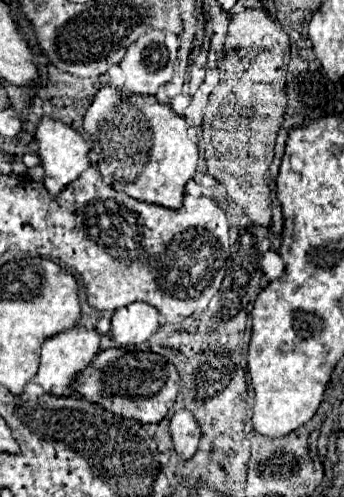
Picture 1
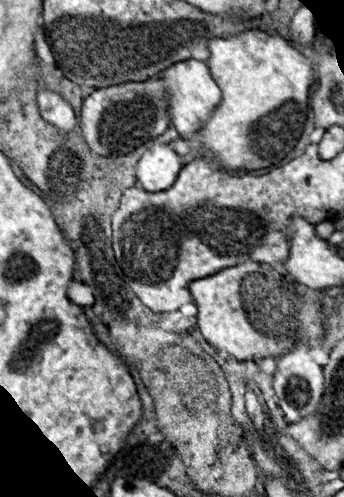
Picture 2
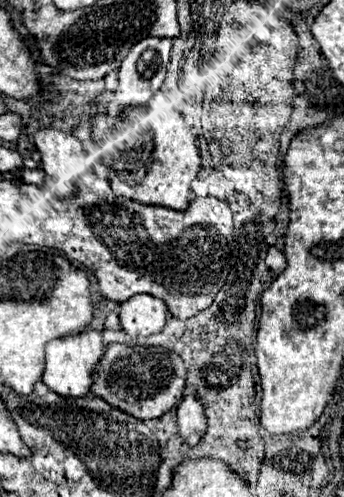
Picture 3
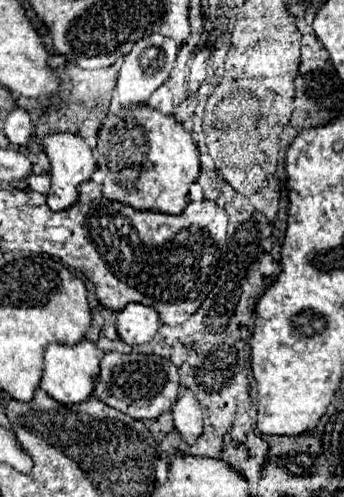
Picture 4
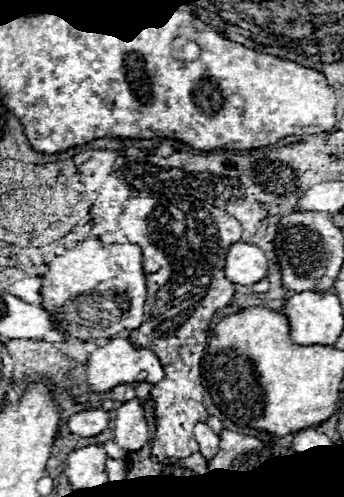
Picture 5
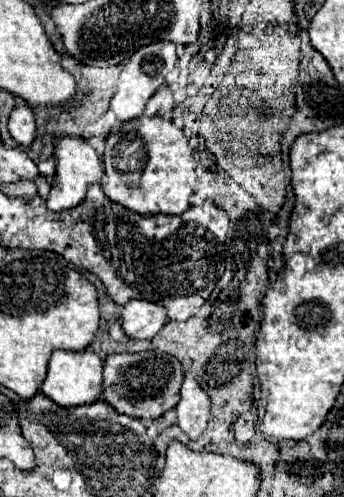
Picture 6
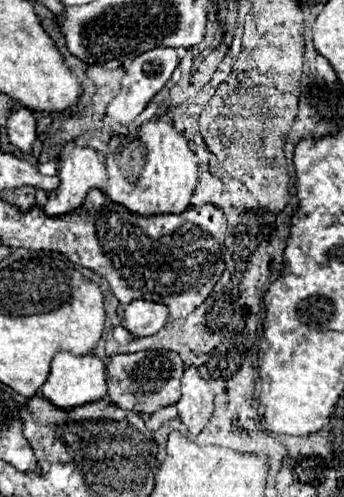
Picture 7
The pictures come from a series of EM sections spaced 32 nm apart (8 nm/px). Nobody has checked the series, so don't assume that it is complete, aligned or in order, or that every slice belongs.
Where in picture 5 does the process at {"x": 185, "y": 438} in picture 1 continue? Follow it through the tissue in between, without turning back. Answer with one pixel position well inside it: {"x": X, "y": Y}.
{"x": 327, "y": 196}

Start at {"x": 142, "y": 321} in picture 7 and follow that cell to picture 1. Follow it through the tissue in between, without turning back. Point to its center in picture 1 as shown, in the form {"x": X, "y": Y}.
{"x": 138, "y": 324}

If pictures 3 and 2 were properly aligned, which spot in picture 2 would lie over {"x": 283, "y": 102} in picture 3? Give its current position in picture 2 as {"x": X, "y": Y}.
{"x": 167, "y": 429}

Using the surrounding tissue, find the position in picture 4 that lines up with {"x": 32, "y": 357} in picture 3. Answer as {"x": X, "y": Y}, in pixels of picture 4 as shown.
{"x": 28, "y": 360}

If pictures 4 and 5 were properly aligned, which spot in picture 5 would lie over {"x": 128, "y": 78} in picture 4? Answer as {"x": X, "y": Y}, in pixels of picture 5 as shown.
{"x": 15, "y": 327}

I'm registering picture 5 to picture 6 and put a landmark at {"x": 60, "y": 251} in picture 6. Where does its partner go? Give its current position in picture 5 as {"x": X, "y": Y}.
{"x": 196, "y": 358}

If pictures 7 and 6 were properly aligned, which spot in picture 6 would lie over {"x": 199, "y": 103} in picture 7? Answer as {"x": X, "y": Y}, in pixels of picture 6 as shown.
{"x": 199, "y": 102}

